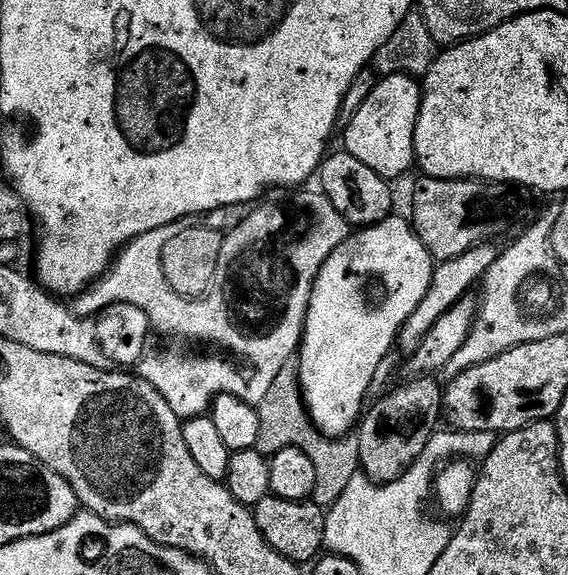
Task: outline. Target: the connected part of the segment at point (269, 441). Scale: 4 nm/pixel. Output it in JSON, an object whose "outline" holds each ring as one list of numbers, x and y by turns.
{"outline":[[290,359,282,363,282,371,274,375,274,383,270,383,270,387,263,390,260,399,261,401,258,401,260,410,258,443,255,449,265,455,277,453,286,447,298,447,298,451,306,451,306,455,314,463,315,473,318,474,311,500,321,507,335,506,338,495,346,491,350,479,354,479,354,475,361,472,358,436,327,437,312,422,308,409,304,405,304,392,300,389,299,360]]}

